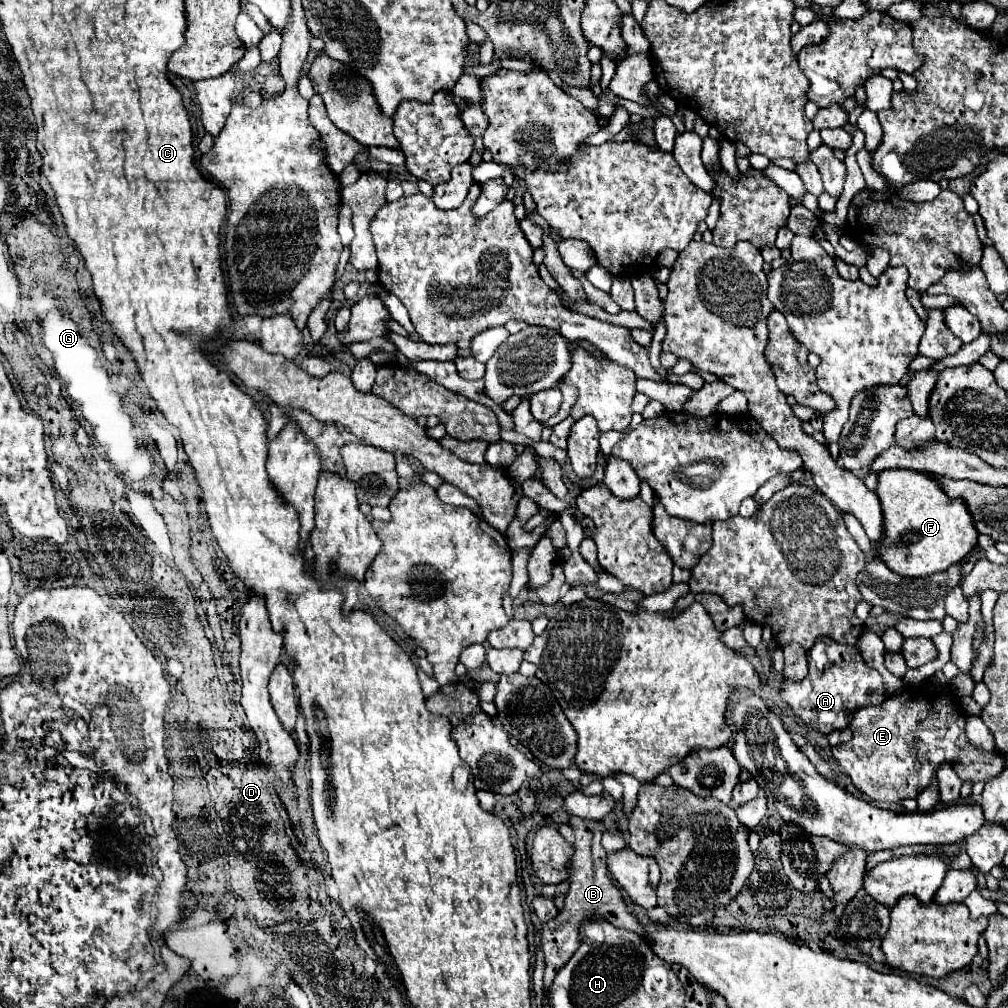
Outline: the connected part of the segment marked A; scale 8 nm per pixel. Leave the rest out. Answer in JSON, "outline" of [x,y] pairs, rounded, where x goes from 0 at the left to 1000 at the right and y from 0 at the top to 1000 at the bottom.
{"outline":[[[814,632],[811,637],[816,637],[816,639],[820,639],[818,643],[820,643],[820,661],[818,663],[811,663],[809,659],[807,659],[807,655],[803,653],[803,646],[801,647],[802,651],[802,669],[801,673],[797,675],[797,677],[779,677],[777,679],[777,683],[775,683],[775,692],[787,702],[787,706],[801,718],[801,720],[807,720],[809,724],[813,724],[814,728],[824,728],[824,726],[828,726],[828,724],[836,724],[836,722],[840,722],[840,718],[844,716],[844,712],[846,712],[846,708],[852,704],[852,702],[856,702],[856,700],[864,700],[864,698],[872,698],[872,696],[876,696],[878,694],[878,685],[876,685],[876,673],[874,673],[874,669],[870,667],[870,665],[866,665],[866,663],[862,663],[860,659],[858,659],[858,655],[854,653],[854,649],[852,649],[852,645],[850,645],[850,641],[838,641],[838,639],[830,639],[826,634],[822,632]]]}

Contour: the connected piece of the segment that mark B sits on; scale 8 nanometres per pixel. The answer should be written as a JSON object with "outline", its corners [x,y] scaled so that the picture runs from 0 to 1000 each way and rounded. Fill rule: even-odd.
{"outline":[[[564,812],[564,817],[570,825],[570,849],[564,857],[564,885],[561,889],[561,897],[555,903],[551,911],[539,917],[537,935],[539,935],[539,946],[541,946],[541,986],[545,986],[545,978],[551,970],[551,966],[564,954],[566,946],[574,940],[574,919],[582,911],[602,911],[612,921],[638,925],[638,919],[634,919],[632,909],[628,909],[622,899],[616,895],[616,885],[610,881],[610,877],[602,871],[602,845],[596,839],[596,829],[600,827],[600,821],[596,815],[580,815],[576,812]]]}

